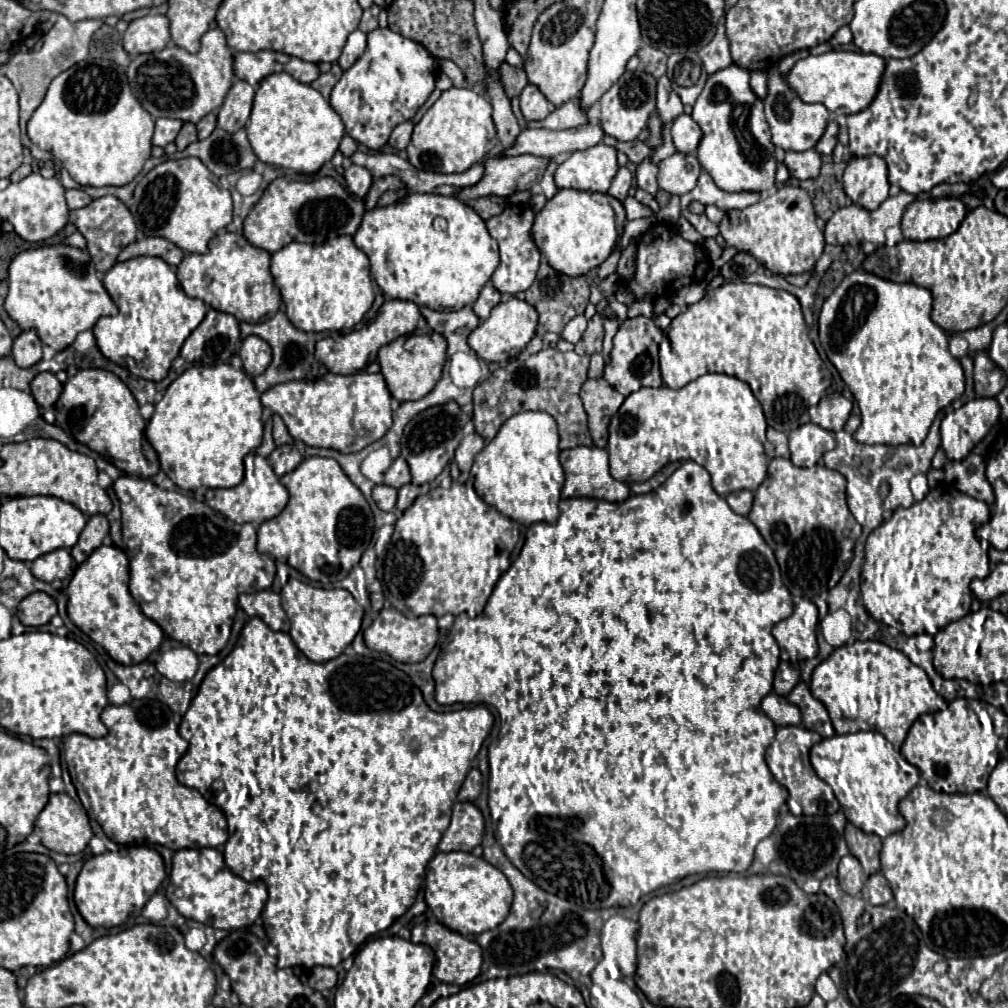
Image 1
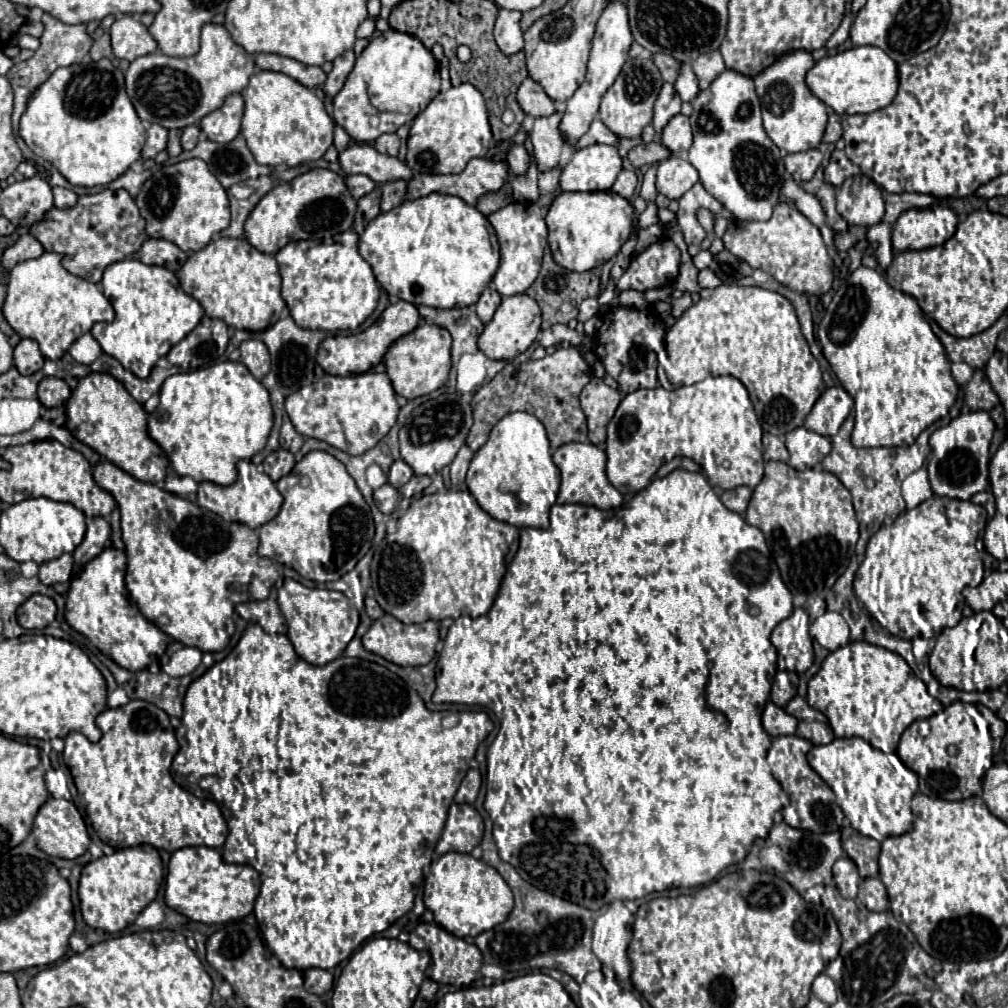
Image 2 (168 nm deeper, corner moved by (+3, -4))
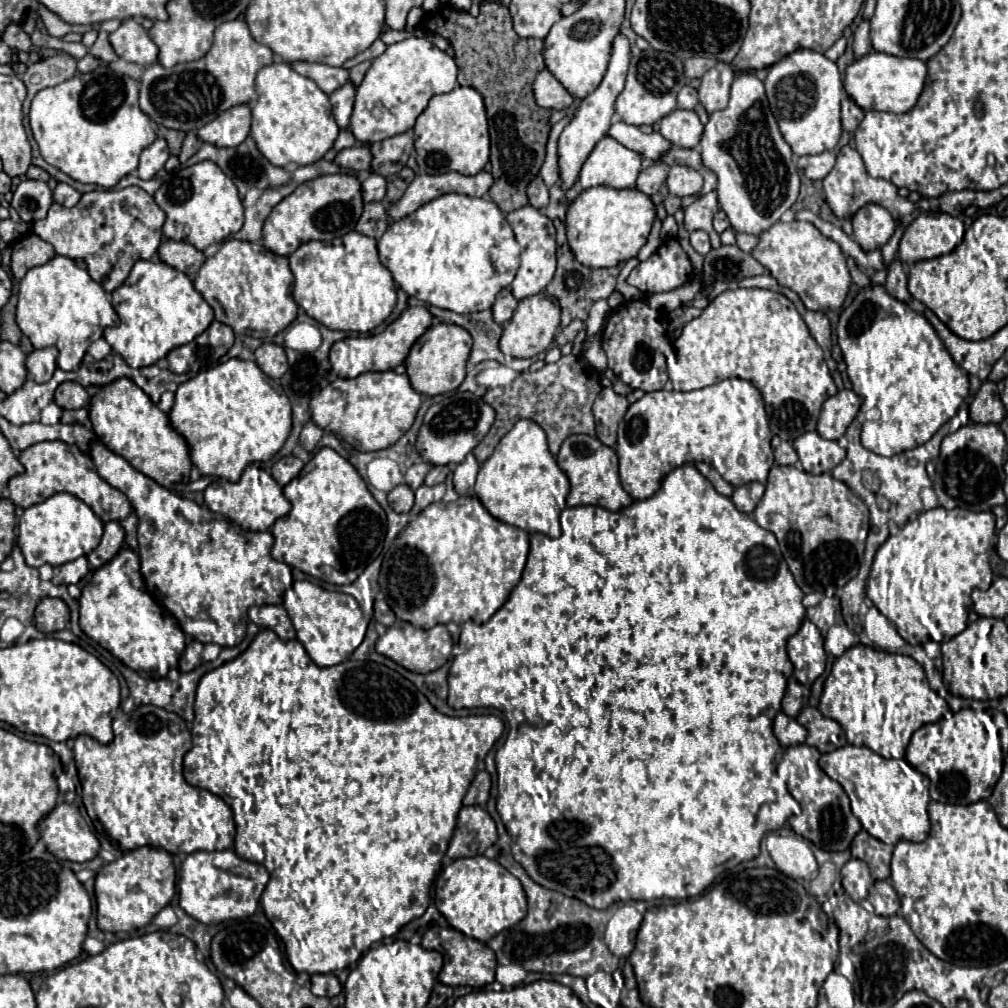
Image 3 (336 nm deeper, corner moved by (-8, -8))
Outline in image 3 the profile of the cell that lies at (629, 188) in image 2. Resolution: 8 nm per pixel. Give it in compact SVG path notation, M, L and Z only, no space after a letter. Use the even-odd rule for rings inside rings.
M654 162L650 168L642 170L638 180L636 180L636 188L648 196L656 194L658 188L666 182L666 176L668 176L668 170L670 166L668 164L662 164L662 162Z

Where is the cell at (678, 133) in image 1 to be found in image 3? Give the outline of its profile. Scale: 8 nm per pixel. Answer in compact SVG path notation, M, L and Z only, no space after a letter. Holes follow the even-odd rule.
M674 110L660 120L660 134L680 148L696 148L702 138L702 122L692 110Z

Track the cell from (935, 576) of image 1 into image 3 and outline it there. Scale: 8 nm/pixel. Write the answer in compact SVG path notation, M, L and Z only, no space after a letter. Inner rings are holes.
M938 506L922 512L914 522L910 520L904 528L898 530L898 534L890 536L878 548L870 576L866 580L866 596L898 628L898 634L906 642L924 644L932 640L940 643L954 638L966 628L972 608L972 590L988 588L992 584L992 570L986 550L991 547L996 533L995 523L996 517L992 512L972 512L966 508L946 510Z

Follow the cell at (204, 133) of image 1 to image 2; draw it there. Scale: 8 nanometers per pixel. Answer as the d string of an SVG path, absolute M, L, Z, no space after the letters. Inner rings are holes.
M187 126L187 128L183 130L183 134L181 134L181 148L183 148L183 150L191 150L191 148L197 144L199 134L201 134L199 126Z

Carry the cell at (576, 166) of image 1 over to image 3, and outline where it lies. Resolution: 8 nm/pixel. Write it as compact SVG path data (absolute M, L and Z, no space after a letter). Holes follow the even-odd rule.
M604 136L582 166L578 184L582 190L594 186L634 188L640 174L640 154L628 150L610 136Z

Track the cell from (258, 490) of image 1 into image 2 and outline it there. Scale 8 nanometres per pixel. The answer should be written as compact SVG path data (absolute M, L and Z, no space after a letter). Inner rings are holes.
M241 460L237 468L239 468L239 476L229 486L219 486L215 482L199 482L197 504L219 514L227 522L241 522L249 528L259 528L277 516L283 504L283 496L275 488L275 482L265 472L261 472L251 460Z

